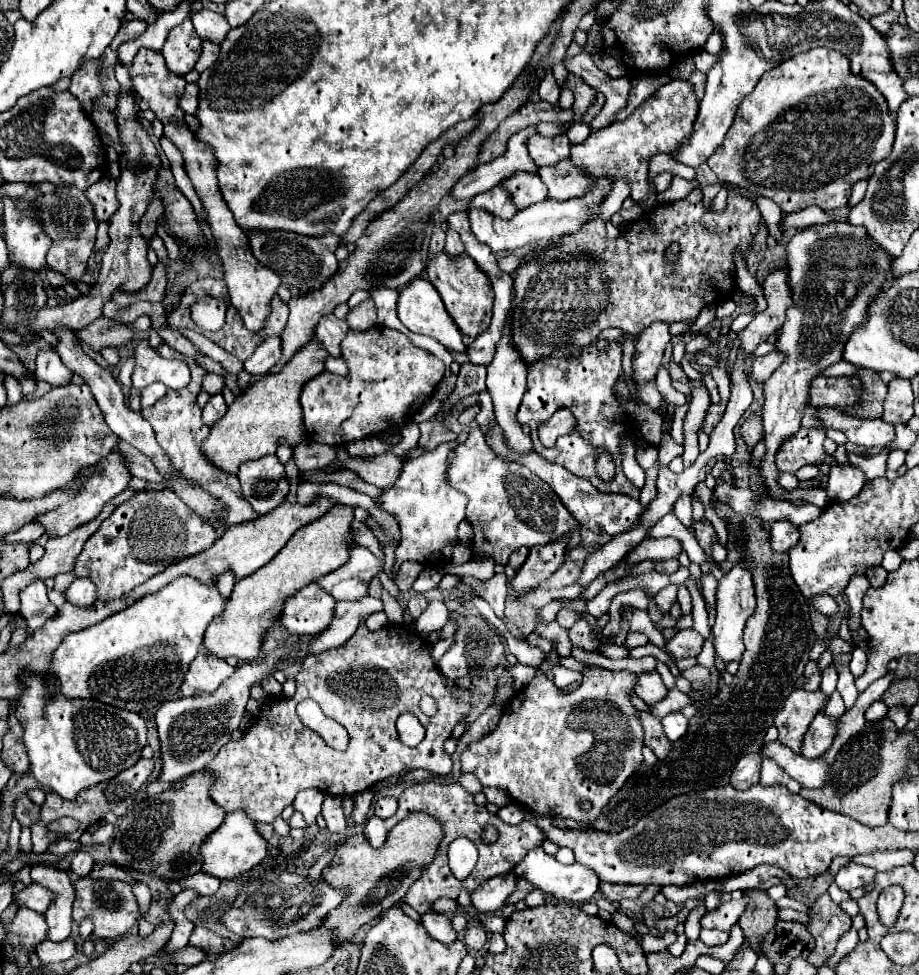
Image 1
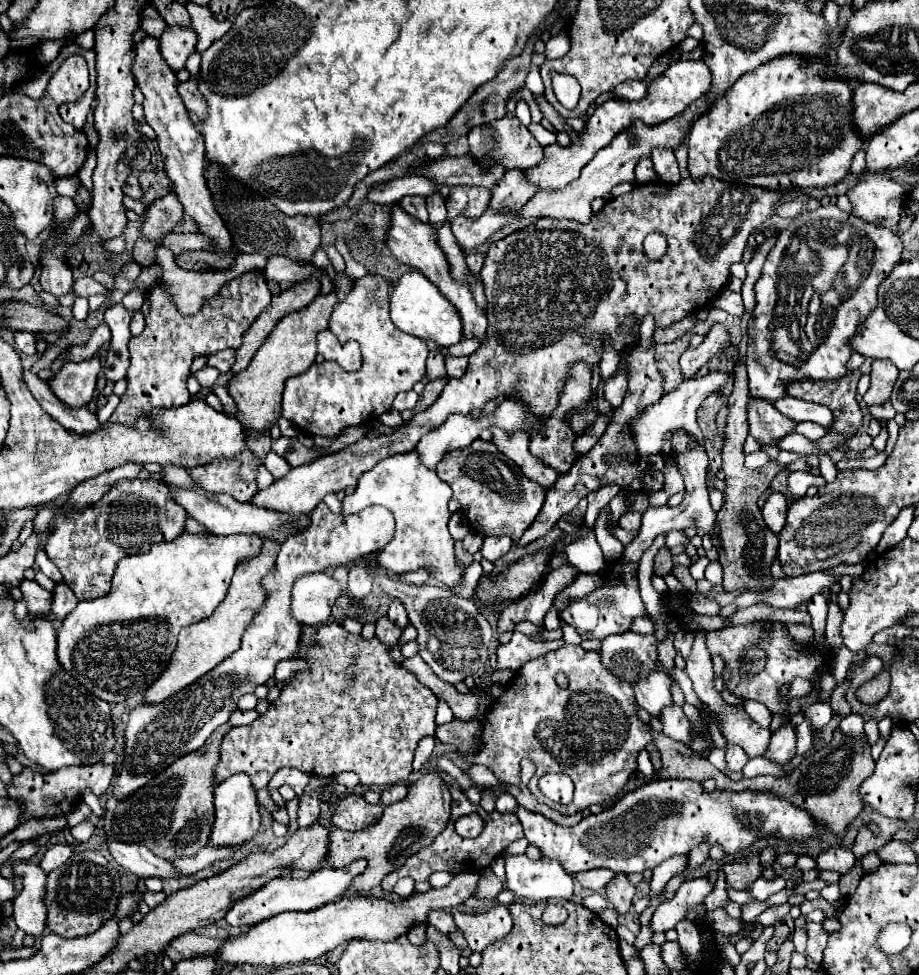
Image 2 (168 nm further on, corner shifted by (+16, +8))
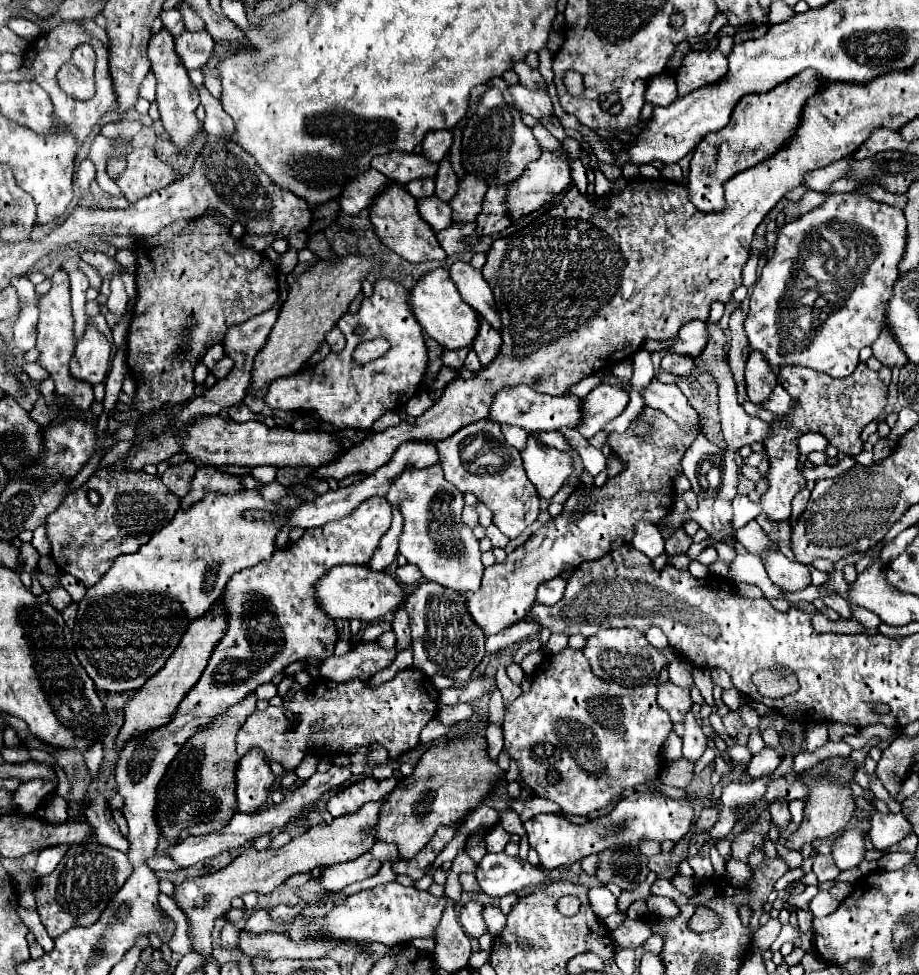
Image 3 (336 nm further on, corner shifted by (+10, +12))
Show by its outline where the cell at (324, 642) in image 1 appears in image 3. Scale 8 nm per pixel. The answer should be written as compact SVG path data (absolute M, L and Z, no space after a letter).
M394 509L392 527L380 539L380 545L376 547L372 559L366 563L366 567L370 567L372 571L386 571L398 555L398 537L400 537L400 533L402 533L402 515L398 513L398 509Z

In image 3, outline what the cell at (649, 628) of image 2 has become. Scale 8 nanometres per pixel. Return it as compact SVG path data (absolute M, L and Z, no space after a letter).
M650 627L650 629L646 631L646 639L648 639L656 649L662 649L662 647L666 647L666 645L668 645L664 631L662 631L662 629L658 629L658 627Z

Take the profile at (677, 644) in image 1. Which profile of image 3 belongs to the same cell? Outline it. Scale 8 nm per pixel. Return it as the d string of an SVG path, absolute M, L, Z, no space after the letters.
M626 627L624 629L606 629L606 631L600 631L598 635L590 637L584 647L584 653L590 659L590 665L598 677L620 683L624 687L656 683L660 669L678 659L678 653L672 647L654 649L640 631L626 629Z

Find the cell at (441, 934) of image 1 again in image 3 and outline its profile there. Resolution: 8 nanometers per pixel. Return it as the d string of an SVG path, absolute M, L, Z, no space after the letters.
M470 901L460 909L460 925L472 937L480 937L486 933L486 925L482 921L480 911L482 911L482 905L476 901Z

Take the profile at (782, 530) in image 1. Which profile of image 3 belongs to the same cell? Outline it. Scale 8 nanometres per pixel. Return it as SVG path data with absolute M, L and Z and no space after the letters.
M862 361L858 363L854 375L844 379L832 379L824 373L798 365L782 367L778 377L782 387L790 389L790 397L794 397L798 407L792 413L784 415L782 423L772 423L772 435L764 441L766 455L770 459L770 471L768 471L770 489L768 493L762 495L760 507L762 513L772 517L774 521L786 521L790 519L790 507L794 495L804 487L804 477L798 471L796 439L806 431L824 433L828 439L832 439L832 445L838 451L846 455L858 455L862 451L860 433L870 421L874 421L884 411L888 387L878 379L878 373L872 371Z

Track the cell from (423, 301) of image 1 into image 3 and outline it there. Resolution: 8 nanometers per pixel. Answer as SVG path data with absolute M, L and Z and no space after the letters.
M434 269L426 275L422 275L416 285L412 287L410 291L410 301L412 301L412 309L414 309L414 315L418 319L418 323L422 325L422 329L432 337L436 339L442 347L446 349L460 349L460 347L468 347L472 345L472 339L476 337L476 327L478 327L478 315L474 309L470 309L456 285L452 283L450 275L448 275L448 269Z

